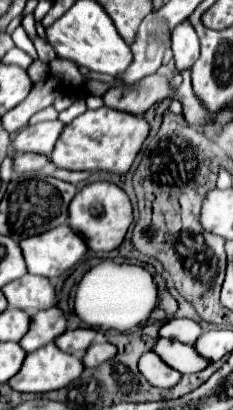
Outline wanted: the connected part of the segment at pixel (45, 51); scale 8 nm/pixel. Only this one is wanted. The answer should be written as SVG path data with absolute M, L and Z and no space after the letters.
M35 38L33 40L33 44L35 44L35 48L37 48L37 54L39 54L39 60L53 60L53 58L57 58L57 54L53 52L53 48L51 48L51 44L49 42L45 42L43 38Z

